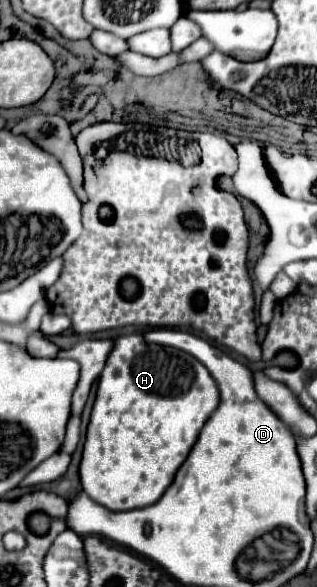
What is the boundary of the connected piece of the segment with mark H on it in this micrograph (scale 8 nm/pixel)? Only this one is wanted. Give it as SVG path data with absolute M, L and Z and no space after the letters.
M124 335L116 339L100 375L96 401L86 429L86 443L80 461L80 483L84 493L110 511L142 509L156 503L188 457L202 425L218 407L218 401L220 397L214 379L192 355L180 349L146 343L142 335Z

